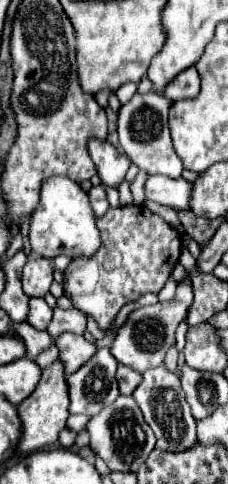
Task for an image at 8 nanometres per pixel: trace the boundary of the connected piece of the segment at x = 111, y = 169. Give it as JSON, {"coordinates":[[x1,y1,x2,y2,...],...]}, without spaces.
{"coordinates":[[89,140,89,154,97,166,101,182,109,188,119,188,131,166,131,160,119,154,109,142,99,142,99,140]]}

